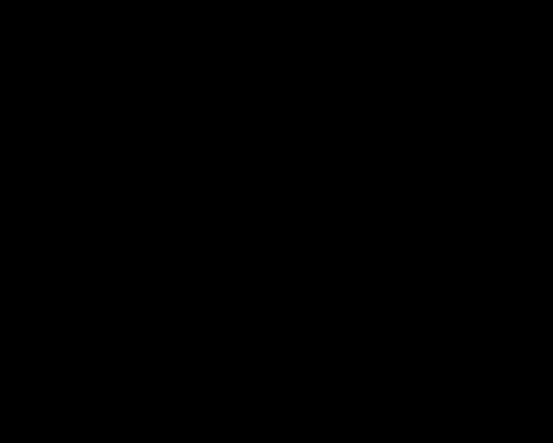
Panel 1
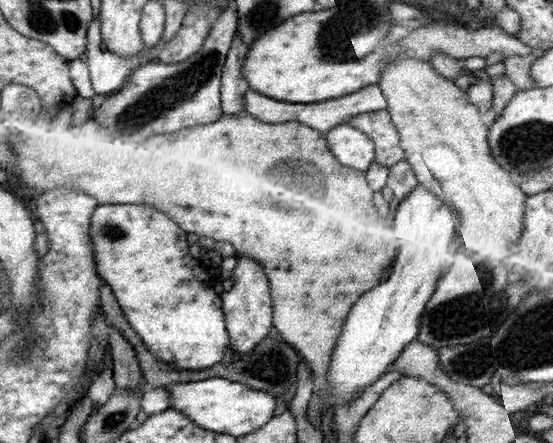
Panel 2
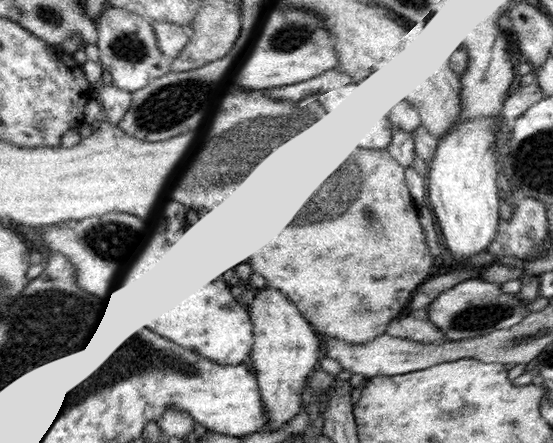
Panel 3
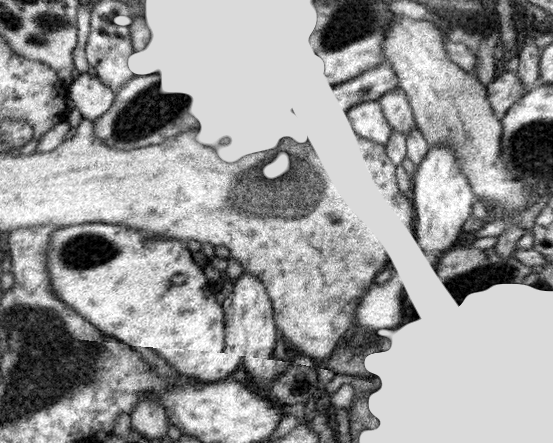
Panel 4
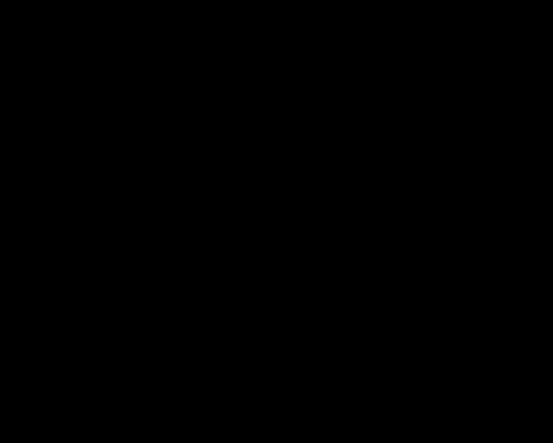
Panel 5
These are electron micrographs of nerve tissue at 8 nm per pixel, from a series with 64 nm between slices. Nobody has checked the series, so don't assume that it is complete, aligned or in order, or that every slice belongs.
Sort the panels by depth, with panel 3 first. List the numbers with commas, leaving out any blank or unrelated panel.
3, 4, 2

